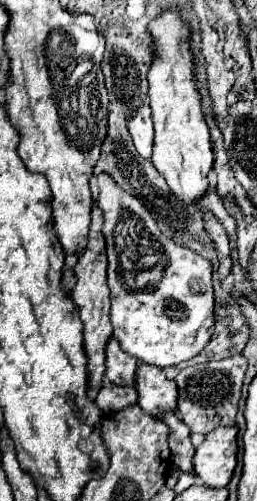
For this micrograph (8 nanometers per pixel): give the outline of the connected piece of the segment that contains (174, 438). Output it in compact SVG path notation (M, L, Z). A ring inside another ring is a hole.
M175 411L163 413L161 421L169 427L169 449L171 449L173 465L177 465L177 469L183 473L193 473L195 447L189 441L187 425L183 425L183 421L179 421Z

